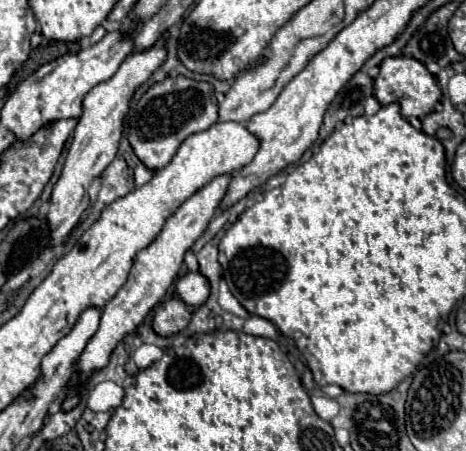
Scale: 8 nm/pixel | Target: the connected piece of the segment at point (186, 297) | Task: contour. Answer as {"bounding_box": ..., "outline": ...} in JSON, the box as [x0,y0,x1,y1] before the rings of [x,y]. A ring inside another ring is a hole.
{"bounding_box":[177,272,209,308],"outline":[[[199,272],[185,274],[183,278],[177,280],[177,294],[187,306],[199,308],[209,298],[209,282]]]}

